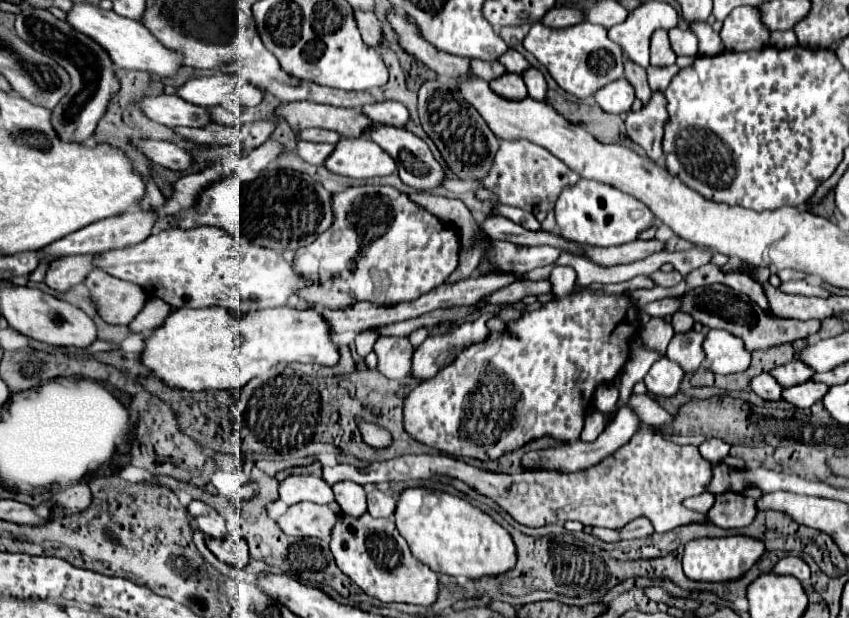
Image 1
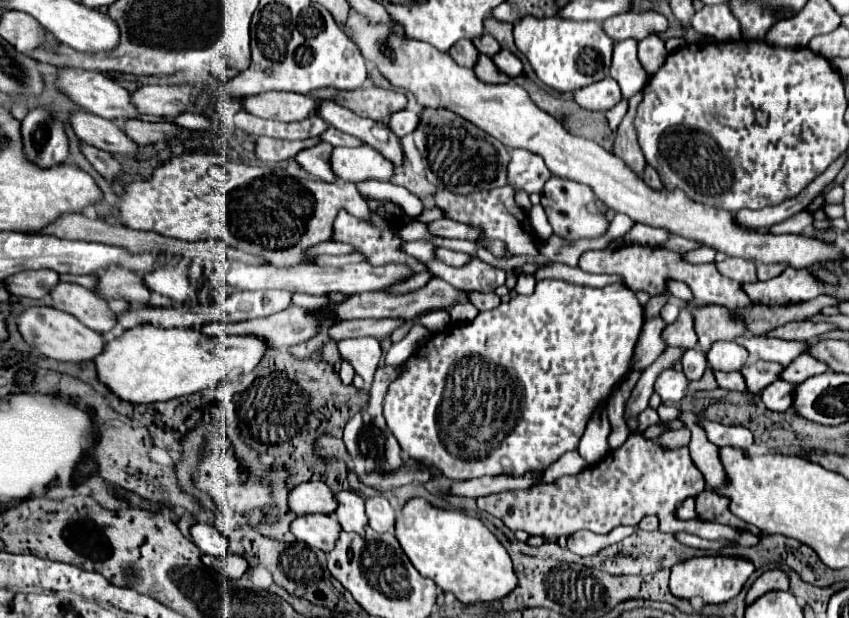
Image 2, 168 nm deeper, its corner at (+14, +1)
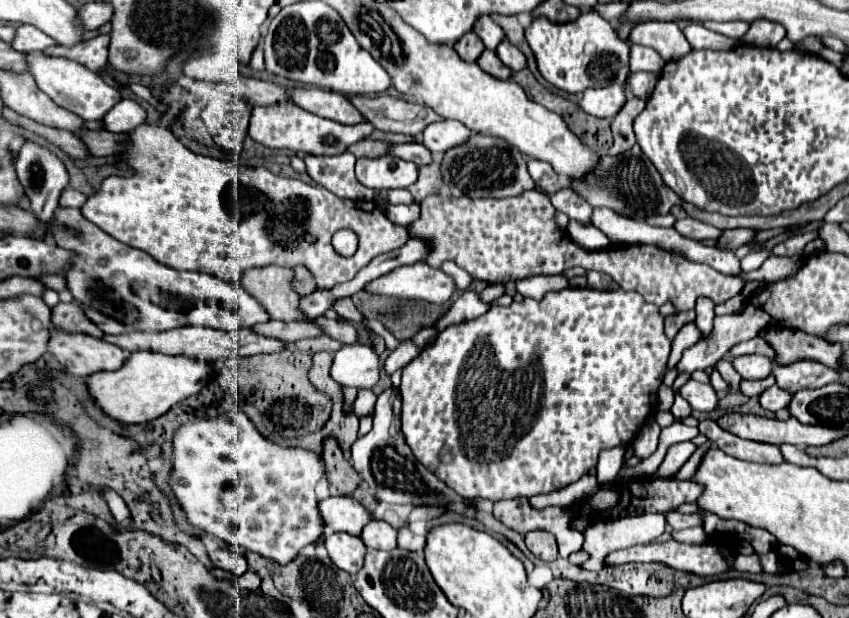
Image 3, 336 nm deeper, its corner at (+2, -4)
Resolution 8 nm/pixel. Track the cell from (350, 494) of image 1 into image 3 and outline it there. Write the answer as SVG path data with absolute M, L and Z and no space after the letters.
M373 520L369 526L363 528L361 540L367 548L375 550L393 550L397 548L397 530L391 528L385 520Z

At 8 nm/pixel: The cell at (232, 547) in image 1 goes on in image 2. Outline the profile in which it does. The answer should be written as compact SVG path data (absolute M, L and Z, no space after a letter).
M227 553L225 557L221 559L215 559L215 557L207 557L207 555L201 555L201 561L209 567L217 567L221 573L225 573L229 579L239 579L245 571L247 571L247 561L237 555L237 553Z

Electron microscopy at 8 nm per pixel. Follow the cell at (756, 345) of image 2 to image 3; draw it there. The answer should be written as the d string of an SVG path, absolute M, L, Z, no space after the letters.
M753 338L753 340L747 340L747 342L739 342L737 346L733 346L727 354L727 358L737 358L737 356L743 356L743 354L763 354L767 358L773 360L773 348L763 340L763 338Z

